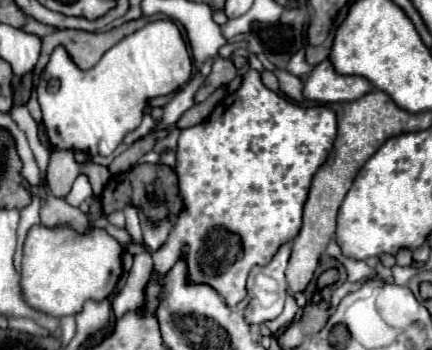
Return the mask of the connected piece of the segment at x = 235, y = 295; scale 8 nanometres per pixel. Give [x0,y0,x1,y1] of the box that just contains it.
[155,69,337,307]

